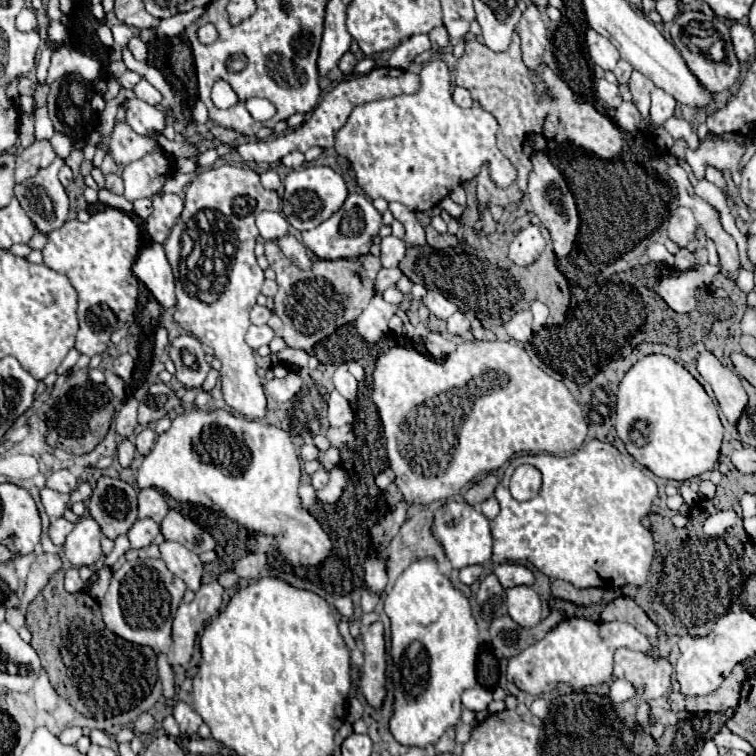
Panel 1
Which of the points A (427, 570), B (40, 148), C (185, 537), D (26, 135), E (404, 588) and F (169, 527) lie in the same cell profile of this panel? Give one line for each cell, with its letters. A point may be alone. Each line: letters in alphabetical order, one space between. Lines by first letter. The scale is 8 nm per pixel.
A E
B
C F
D

